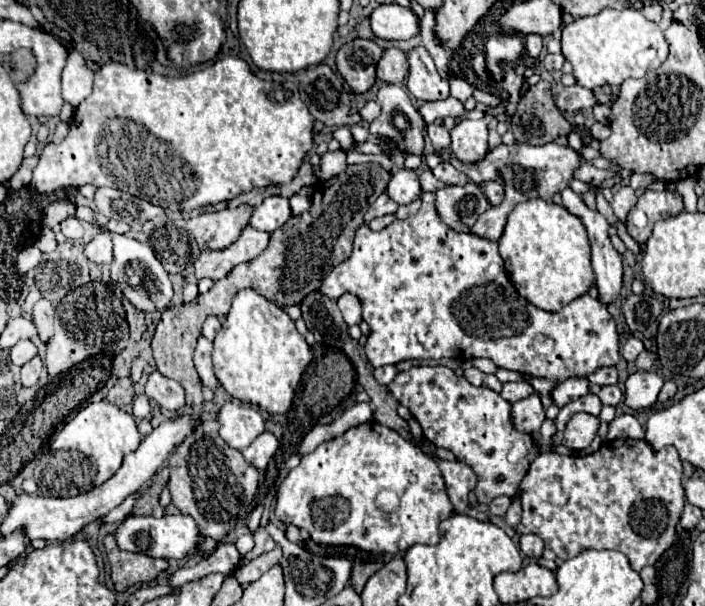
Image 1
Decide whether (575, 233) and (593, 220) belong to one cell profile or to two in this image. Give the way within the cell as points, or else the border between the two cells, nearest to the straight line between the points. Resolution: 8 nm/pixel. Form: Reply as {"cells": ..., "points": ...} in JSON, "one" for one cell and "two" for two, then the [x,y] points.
{"cells":"two","points":[[561,205],[569,213],[579,217],[587,230],[592,251],[591,263],[596,277],[595,284]]}

